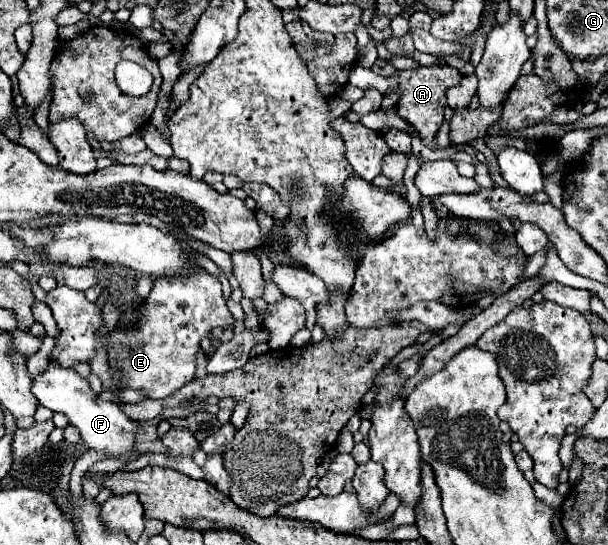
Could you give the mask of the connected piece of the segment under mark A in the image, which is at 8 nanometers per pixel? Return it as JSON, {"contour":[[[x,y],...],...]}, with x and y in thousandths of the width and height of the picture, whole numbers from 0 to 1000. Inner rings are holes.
{"contour":[[[707,121],[707,125],[688,125],[688,128],[664,128],[655,139],[638,143],[645,161],[658,161],[658,183],[651,191],[658,217],[664,217],[671,228],[678,228],[697,261],[697,268],[717,275],[717,250],[730,224],[730,200],[735,193],[734,165],[740,158],[750,158],[757,150],[760,136],[750,125],[740,121]]]}

